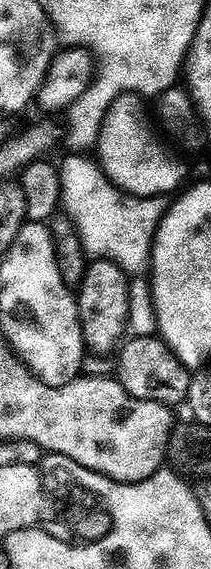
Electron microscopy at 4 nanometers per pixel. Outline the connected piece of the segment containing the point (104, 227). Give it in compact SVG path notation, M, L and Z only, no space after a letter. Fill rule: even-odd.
M80 157L66 158L63 163L59 164L58 169L59 184L61 187L60 198L62 197L65 205L64 211L77 229L78 239L86 239L86 244L84 245L88 245L88 247L84 253L87 253L89 249L92 249L92 252L108 249L108 251L118 251L118 253L122 253L124 247L126 247L126 243L128 243L128 245L134 243L136 249L144 251L144 249L146 249L146 243L152 243L155 240L156 231L168 210L167 202L161 196L154 198L137 198L129 195L122 196L111 186L105 185L106 187L102 187L98 181L94 182L92 187L86 190L84 172L87 171L88 165Z

